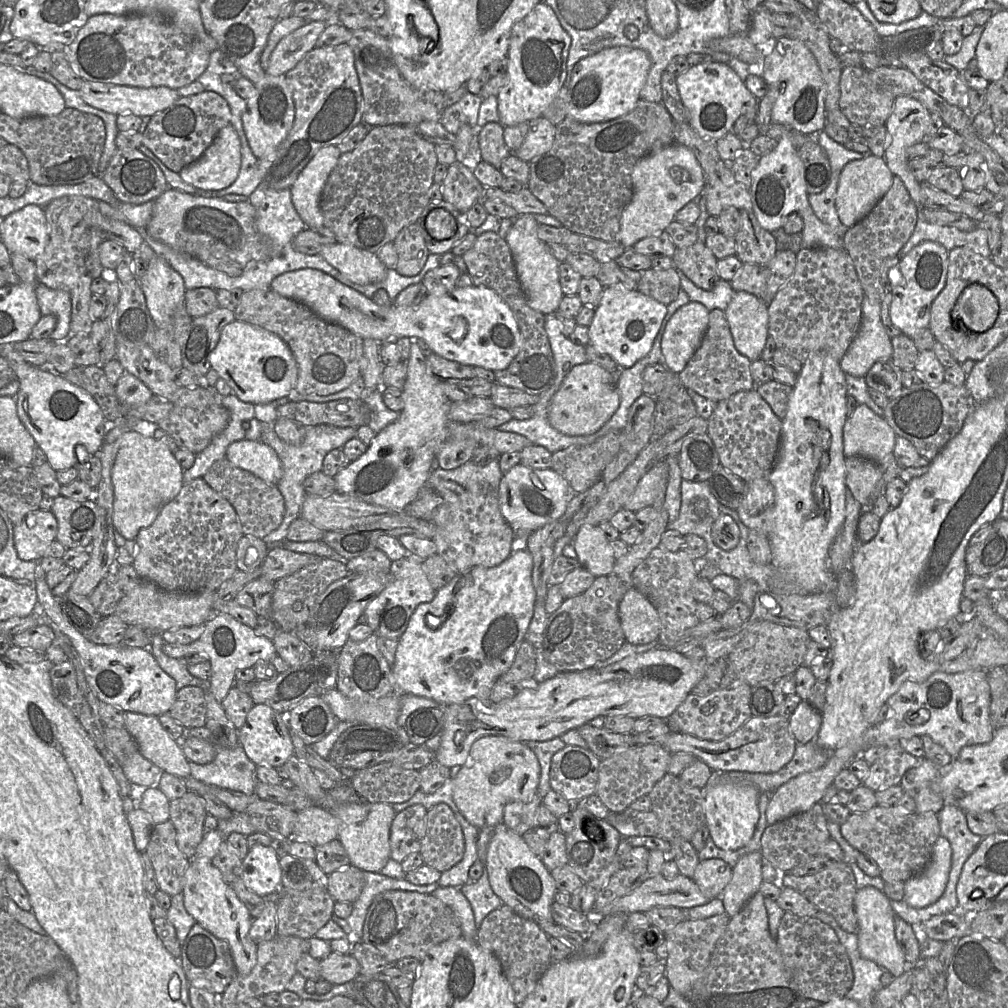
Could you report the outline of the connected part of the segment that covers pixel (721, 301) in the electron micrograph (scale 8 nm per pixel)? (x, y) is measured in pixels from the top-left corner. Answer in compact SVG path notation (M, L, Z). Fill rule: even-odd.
M678 271L678 274L681 281L680 286L687 293L690 301L700 302L709 311L713 309L725 310L735 293L730 281L725 281L720 278L713 289L704 290L697 287L681 271Z

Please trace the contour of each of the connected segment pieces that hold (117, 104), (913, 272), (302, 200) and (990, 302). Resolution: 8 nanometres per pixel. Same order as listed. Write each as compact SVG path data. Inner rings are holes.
M84 81L79 92L88 105L116 116L131 113L140 117L151 117L171 106L179 98L177 90L166 86L139 88L91 81Z
M932 241L918 244L900 259L898 267L903 278L899 285L892 288L890 315L892 323L902 334L913 339L921 330L929 328L931 305L945 287L948 266L949 251Z
M335 145L319 149L290 188L292 203L306 228L324 226L321 194L340 156L341 152Z
M972 284L959 296L952 318L960 318L968 331L985 332L993 326L999 314L999 304L986 287Z

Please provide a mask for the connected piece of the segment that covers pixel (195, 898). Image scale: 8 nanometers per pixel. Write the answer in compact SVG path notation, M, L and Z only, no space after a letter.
M207 859L190 860L184 875L182 894L185 909L195 921L215 937L228 943L237 974L248 975L257 962L257 944L249 936L253 918L232 886L224 881L219 869Z

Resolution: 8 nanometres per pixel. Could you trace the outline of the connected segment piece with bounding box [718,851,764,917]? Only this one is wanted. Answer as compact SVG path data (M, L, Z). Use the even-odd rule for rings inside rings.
M761 851L742 856L733 868L732 877L720 898L725 913L729 917L736 916L750 898L759 891L762 878L764 858Z

